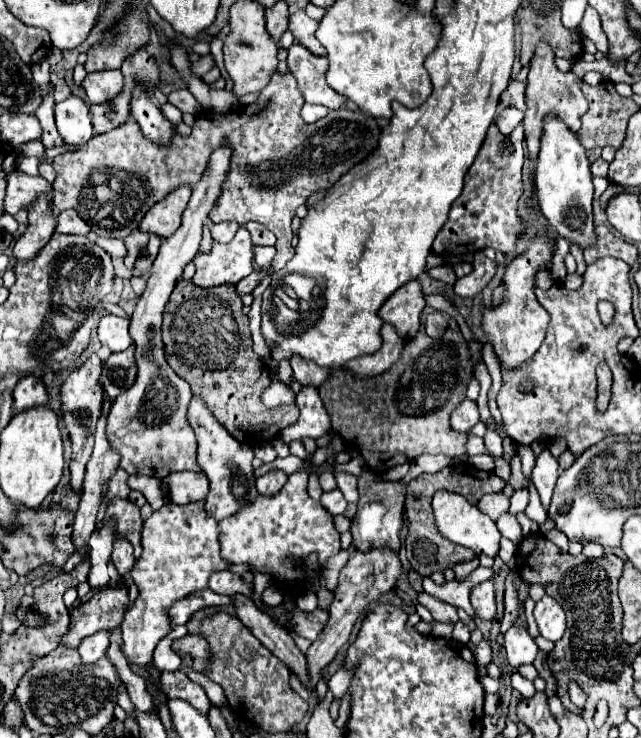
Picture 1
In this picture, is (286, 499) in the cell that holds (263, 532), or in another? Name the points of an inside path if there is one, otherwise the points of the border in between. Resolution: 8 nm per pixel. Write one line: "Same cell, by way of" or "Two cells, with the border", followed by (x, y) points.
Same cell, by way of (265, 524), (274, 506)

